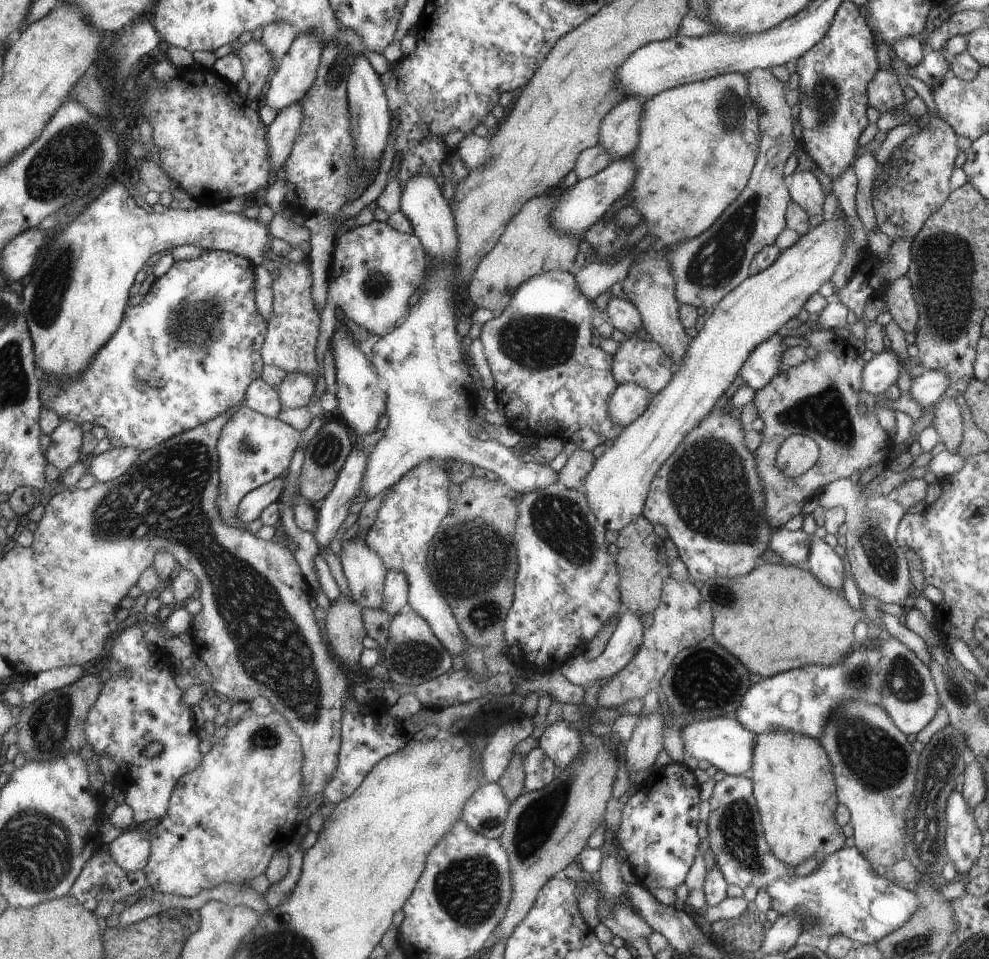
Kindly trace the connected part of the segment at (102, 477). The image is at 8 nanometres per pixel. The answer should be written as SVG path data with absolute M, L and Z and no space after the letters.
M111 446L105 452L88 460L88 472L98 482L115 480L131 468L131 464L137 460L139 454L141 454L141 450L135 450L129 446L125 446L125 448Z

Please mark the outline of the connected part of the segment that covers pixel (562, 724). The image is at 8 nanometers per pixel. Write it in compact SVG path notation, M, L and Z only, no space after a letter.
M557 718L546 726L538 738L538 746L552 760L557 773L563 770L581 749L580 733L569 722Z

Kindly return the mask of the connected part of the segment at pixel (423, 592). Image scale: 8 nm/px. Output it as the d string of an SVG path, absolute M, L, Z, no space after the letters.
M423 460L421 464L417 464L417 468L411 468L405 476L393 483L393 488L389 487L389 492L377 508L375 522L366 529L363 538L365 546L381 558L386 571L401 570L405 574L409 584L406 609L424 617L445 650L455 658L461 656L470 644L461 632L452 609L433 586L425 566L429 540L435 536L437 526L449 508L449 472L445 472L443 462L444 460Z

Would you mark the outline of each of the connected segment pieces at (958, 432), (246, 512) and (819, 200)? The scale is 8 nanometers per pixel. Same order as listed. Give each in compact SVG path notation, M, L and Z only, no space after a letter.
M951 397L942 398L932 409L931 427L937 432L947 452L955 454L963 436L961 407Z
M277 477L249 491L237 507L237 518L241 524L248 525L260 515L261 510L269 503L275 502L283 492L284 479Z
M810 170L792 172L789 194L795 204L798 204L808 216L822 216L823 214L823 190L819 180Z

